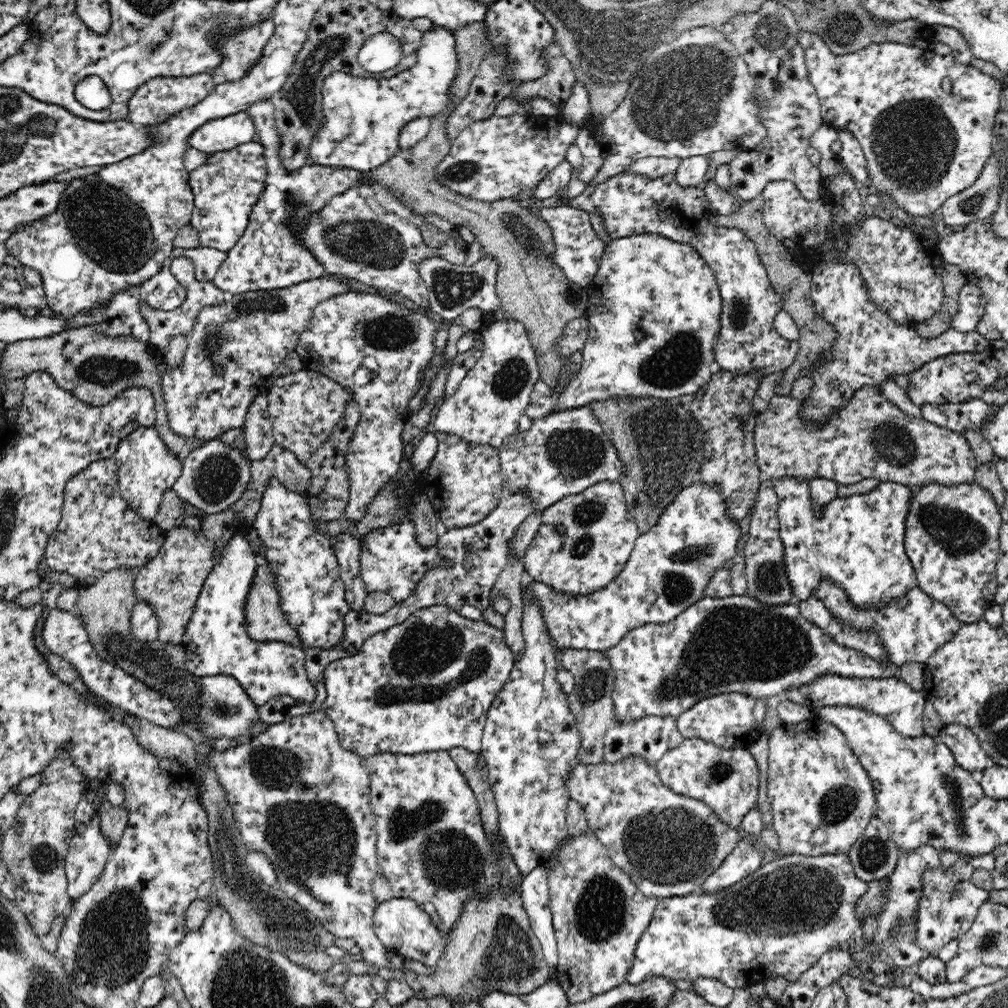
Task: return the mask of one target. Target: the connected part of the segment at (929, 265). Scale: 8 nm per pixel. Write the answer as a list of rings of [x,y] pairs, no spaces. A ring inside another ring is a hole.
[[[866,218],[864,222],[849,230],[849,236],[848,250],[842,252],[841,259],[851,260],[858,267],[872,302],[880,306],[890,319],[900,325],[914,327],[939,312],[944,300],[942,271],[945,261],[939,254],[936,242],[914,235],[910,229],[896,225],[896,221],[885,222],[880,218]]]

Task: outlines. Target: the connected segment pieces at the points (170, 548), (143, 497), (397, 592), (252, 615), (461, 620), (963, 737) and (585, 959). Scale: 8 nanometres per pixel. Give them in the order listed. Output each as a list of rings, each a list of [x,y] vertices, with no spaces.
[[[231,505],[222,512],[207,514],[200,519],[200,530],[193,530],[182,523],[167,531],[158,554],[140,567],[135,575],[135,595],[137,600],[145,600],[154,607],[159,622],[158,639],[161,641],[180,645],[198,593],[215,567],[217,558],[234,535],[244,536],[246,530],[252,530],[252,524],[246,526],[235,510]]]
[[[154,425],[136,426],[119,440],[112,458],[117,464],[117,479],[124,500],[142,518],[152,520],[160,508],[164,493],[173,488],[182,474],[182,458],[178,458],[166,446]]]
[[[412,523],[372,528],[360,538],[361,577],[367,592],[386,592],[397,603],[415,591],[416,585],[429,570],[450,566],[451,560],[444,558],[436,546],[426,548],[417,543]]]
[[[267,562],[258,566],[255,570],[254,578],[249,590],[249,596],[245,606],[245,617],[247,620],[248,634],[254,640],[275,640],[292,645],[304,650],[305,644],[301,641],[300,635],[292,628],[291,624],[285,619],[284,613],[280,608],[280,593],[277,587],[277,576],[272,566]]]
[[[444,605],[420,608],[406,618],[404,622],[368,636],[364,640],[360,652],[328,664],[323,673],[324,691],[327,693],[327,696],[321,708],[333,721],[342,748],[352,751],[360,755],[360,757],[366,758],[382,753],[410,756],[420,754],[421,752],[446,751],[448,748],[456,748],[456,746],[467,748],[472,752],[479,752],[488,709],[492,706],[492,701],[496,699],[498,692],[501,692],[502,688],[507,684],[514,664],[515,657],[507,645],[502,628],[498,629],[484,623],[482,620],[466,618],[456,612],[456,610]]]
[[[960,724],[946,725],[939,737],[952,751],[956,762],[964,770],[983,771],[989,765],[989,756],[981,747],[980,739],[969,727]]]
[[[586,833],[570,839],[569,841],[563,841],[559,844],[562,849],[559,850],[559,861],[553,869],[548,869],[548,882],[549,882],[549,907],[551,910],[552,926],[556,938],[556,950],[558,953],[558,964],[556,966],[556,973],[558,976],[558,984],[564,989],[566,993],[569,1005],[581,1003],[591,999],[593,996],[608,992],[612,988],[620,986],[622,983],[627,982],[627,974],[633,965],[635,957],[635,948],[641,935],[646,932],[649,923],[654,916],[658,899],[650,898],[640,892],[640,889],[634,884],[634,881],[624,872],[619,866],[616,866],[612,859],[608,856],[608,851],[604,848],[604,845],[596,838],[594,833]]]

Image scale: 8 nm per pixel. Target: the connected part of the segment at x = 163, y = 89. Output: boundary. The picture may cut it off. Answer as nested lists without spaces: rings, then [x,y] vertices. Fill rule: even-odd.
[[[192,74],[192,76],[156,76],[147,80],[128,100],[126,119],[138,126],[152,127],[168,120],[181,110],[193,107],[204,100],[215,88],[212,74]]]

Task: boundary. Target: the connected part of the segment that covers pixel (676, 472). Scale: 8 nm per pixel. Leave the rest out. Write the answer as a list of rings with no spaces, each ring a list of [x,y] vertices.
[[[614,396],[606,400],[592,400],[587,406],[612,439],[623,462],[625,474],[619,483],[628,512],[638,530],[648,532],[680,490],[701,480],[700,469],[705,460],[704,428],[695,422],[688,407],[679,403],[678,399]]]

